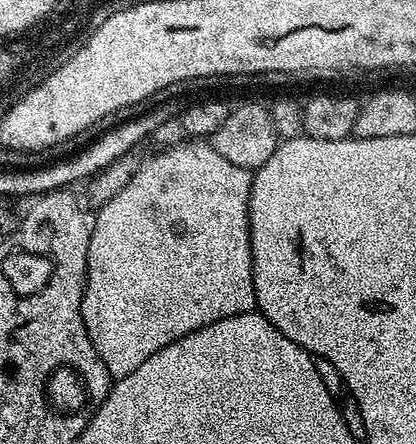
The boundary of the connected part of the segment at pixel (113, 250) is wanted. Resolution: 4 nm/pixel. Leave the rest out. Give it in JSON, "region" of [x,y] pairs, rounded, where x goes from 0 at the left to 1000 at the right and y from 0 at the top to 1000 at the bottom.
{"region":[[[454,311],[442,320],[447,324],[425,324],[418,333],[392,336],[380,351],[363,354],[351,369],[346,363],[332,376],[329,390],[315,401],[315,410],[305,410],[305,419],[296,419],[296,428],[286,428],[286,437],[276,437],[276,446],[267,446],[255,459],[245,459],[231,471],[233,498],[228,500],[228,518],[219,527],[219,554],[209,563],[209,617],[204,619],[204,660],[195,682],[195,705],[200,707],[200,725],[209,734],[209,752],[228,779],[238,806],[248,806],[248,824],[257,824],[264,849],[272,851],[288,851],[315,842],[315,833],[327,833],[329,827],[344,824],[344,815],[353,815],[353,806],[363,806],[363,797],[392,788],[392,779],[411,779],[411,770],[421,770],[488,734],[507,734],[507,725],[526,725],[536,716],[555,716],[565,707],[611,700],[618,689],[613,635],[608,633],[608,574],[603,572],[603,536],[599,534],[599,439],[608,417],[608,387],[584,374],[565,374],[565,365],[546,365],[546,356],[536,356],[536,347],[526,347],[526,338],[517,338],[510,322],[495,320],[490,313]]]}

